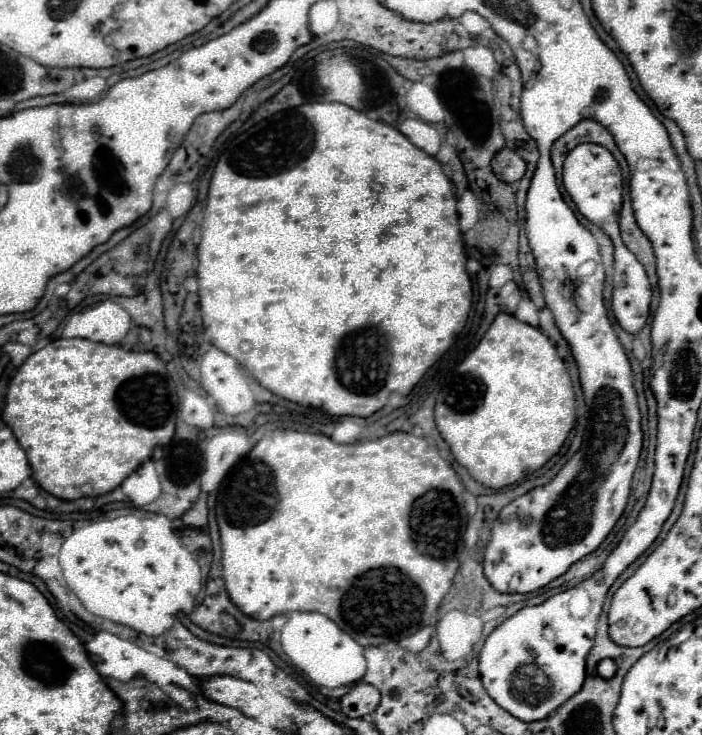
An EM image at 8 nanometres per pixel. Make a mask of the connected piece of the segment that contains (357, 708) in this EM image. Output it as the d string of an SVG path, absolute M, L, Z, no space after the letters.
M359 681L341 697L341 711L347 717L365 717L377 709L379 699L381 695L373 685Z

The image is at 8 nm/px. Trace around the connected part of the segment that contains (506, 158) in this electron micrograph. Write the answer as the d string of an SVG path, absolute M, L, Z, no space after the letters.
M501 149L493 157L491 167L493 167L493 173L505 183L515 183L525 175L525 161L511 149Z

